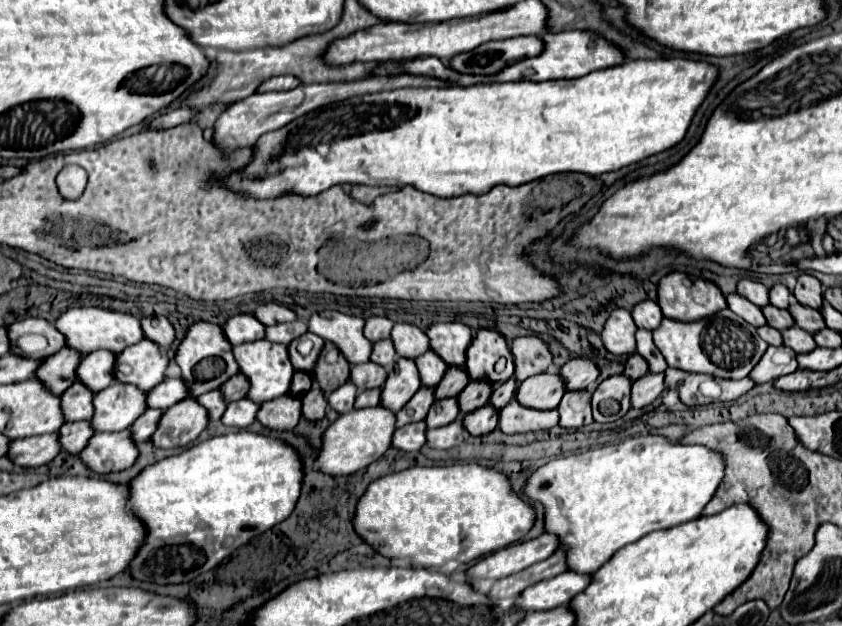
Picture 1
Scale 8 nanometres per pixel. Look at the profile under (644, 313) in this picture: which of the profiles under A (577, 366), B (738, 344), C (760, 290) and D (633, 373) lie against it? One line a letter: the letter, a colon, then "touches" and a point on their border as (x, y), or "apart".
A: apart
B: touches (659, 324)
C: apart
D: apart

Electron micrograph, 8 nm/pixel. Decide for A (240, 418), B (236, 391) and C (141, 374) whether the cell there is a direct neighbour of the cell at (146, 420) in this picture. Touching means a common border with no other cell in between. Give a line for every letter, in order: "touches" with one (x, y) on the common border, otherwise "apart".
A: apart
B: apart
C: apart

